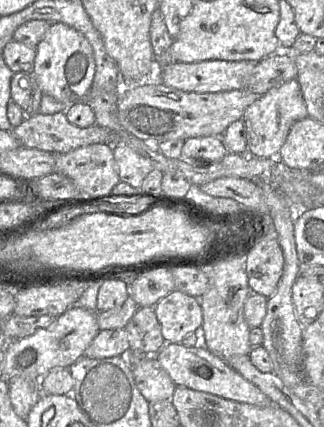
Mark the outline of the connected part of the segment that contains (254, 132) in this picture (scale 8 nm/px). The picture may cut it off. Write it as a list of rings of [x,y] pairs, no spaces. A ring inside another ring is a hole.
[[[296,79],[270,89],[248,106],[243,114],[247,152],[259,158],[276,158],[293,124],[307,116],[307,108]]]

